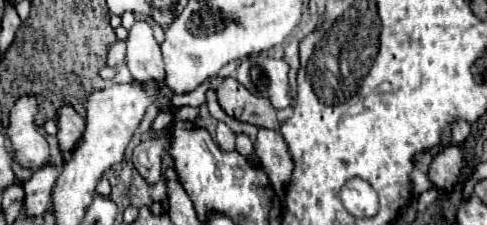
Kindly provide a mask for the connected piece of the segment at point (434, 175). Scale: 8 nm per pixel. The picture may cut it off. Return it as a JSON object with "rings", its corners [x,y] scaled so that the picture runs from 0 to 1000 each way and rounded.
{"rings":[[[920,653],[908,680],[899,680],[883,733],[879,787],[895,831],[908,831],[916,849],[928,849],[928,831],[940,804],[949,751],[949,680],[940,653]]]}

